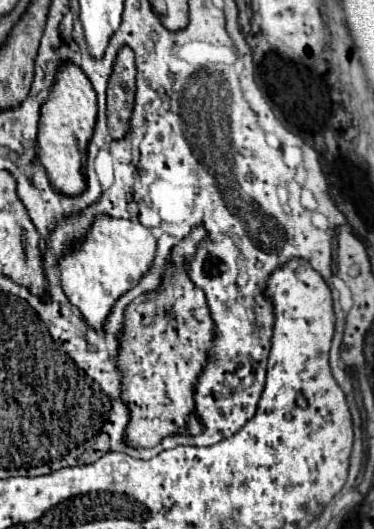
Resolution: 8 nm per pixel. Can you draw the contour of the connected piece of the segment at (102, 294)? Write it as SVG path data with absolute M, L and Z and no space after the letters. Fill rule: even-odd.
M97 215L85 241L73 247L61 259L59 279L63 291L97 333L103 333L107 315L111 313L117 299L129 289L133 289L141 281L141 277L149 271L155 259L155 251L157 241L153 233L141 223Z

